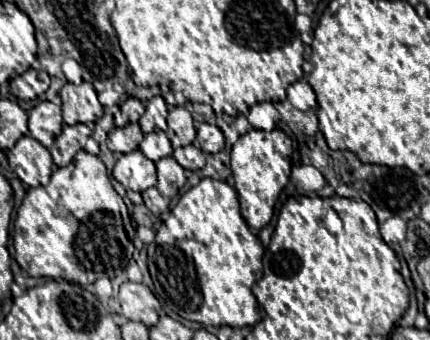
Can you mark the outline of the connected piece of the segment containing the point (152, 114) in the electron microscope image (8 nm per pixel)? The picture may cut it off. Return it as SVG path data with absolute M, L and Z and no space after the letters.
M150 102L146 104L146 110L139 120L139 125L144 134L156 131L156 129L164 132L168 131L166 119L159 113L155 105Z

